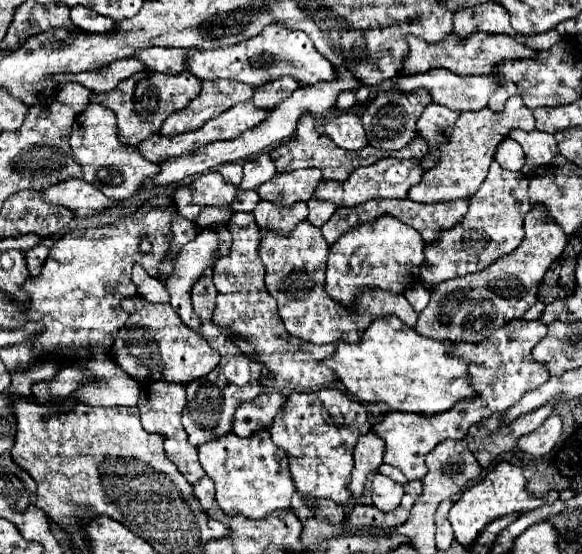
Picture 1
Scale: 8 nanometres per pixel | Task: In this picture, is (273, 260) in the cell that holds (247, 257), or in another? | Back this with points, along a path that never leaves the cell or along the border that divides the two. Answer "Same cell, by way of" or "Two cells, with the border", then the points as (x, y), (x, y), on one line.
Two cells, with the border (260, 228), (258, 254), (265, 266), (265, 285), (267, 286), (267, 291), (275, 298), (280, 318), (283, 319), (285, 329), (289, 333)

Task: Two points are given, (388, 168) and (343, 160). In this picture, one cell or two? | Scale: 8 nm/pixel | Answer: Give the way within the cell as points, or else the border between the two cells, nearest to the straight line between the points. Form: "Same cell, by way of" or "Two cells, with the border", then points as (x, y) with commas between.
Two cells, with the border (323, 180), (347, 180), (357, 167), (367, 167), (367, 165), (372, 165), (387, 157), (396, 157), (397, 159), (418, 157), (422, 160)

